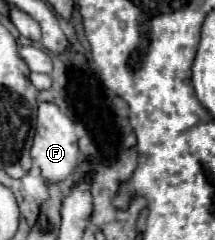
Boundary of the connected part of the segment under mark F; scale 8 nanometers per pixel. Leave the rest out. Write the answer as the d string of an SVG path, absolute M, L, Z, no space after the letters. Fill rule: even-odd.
M40 102L38 104L38 126L34 134L34 144L32 144L32 158L34 164L42 170L42 176L48 182L64 182L72 176L74 168L78 166L78 136L74 130L74 122L52 102Z

